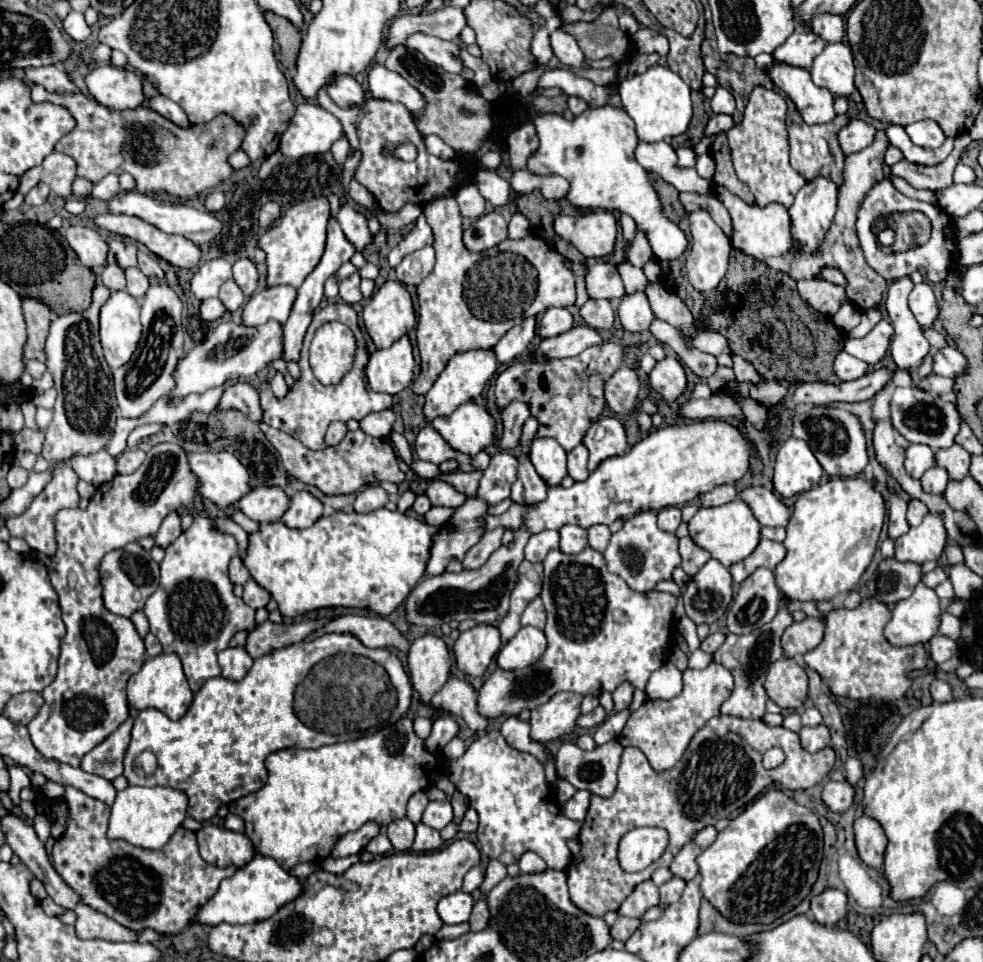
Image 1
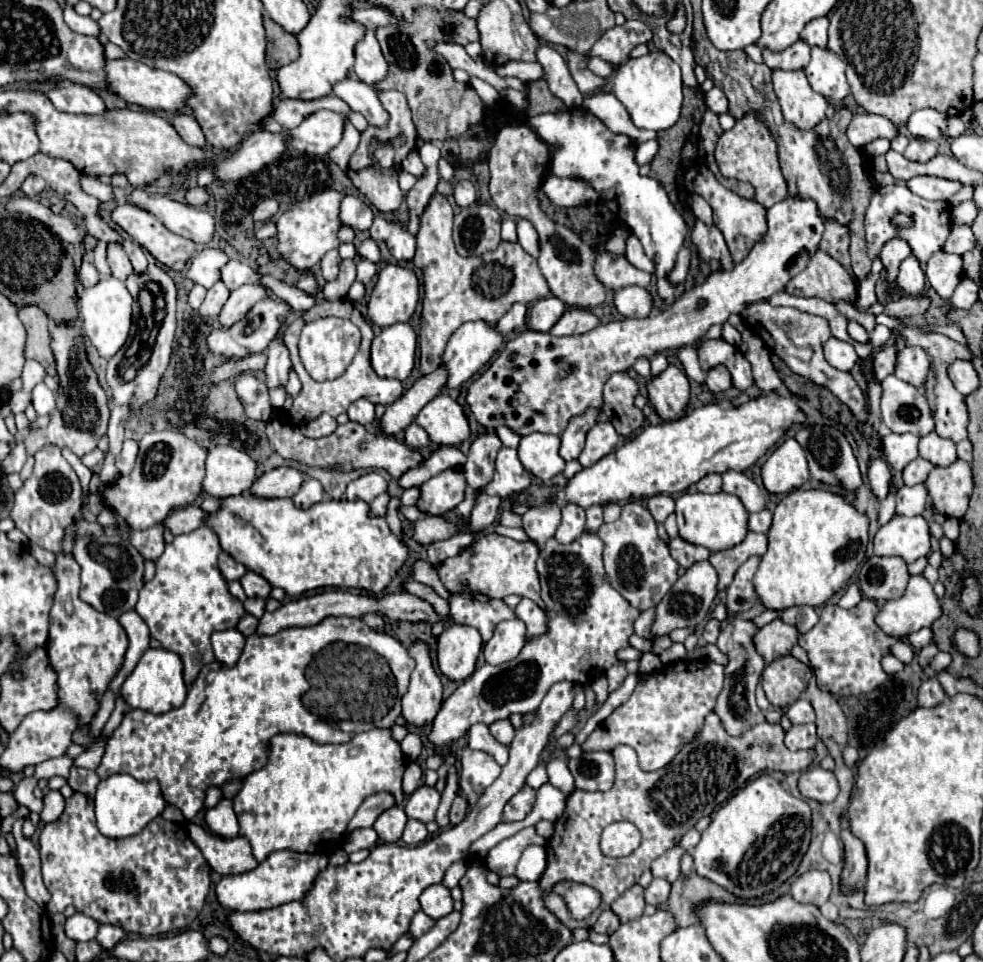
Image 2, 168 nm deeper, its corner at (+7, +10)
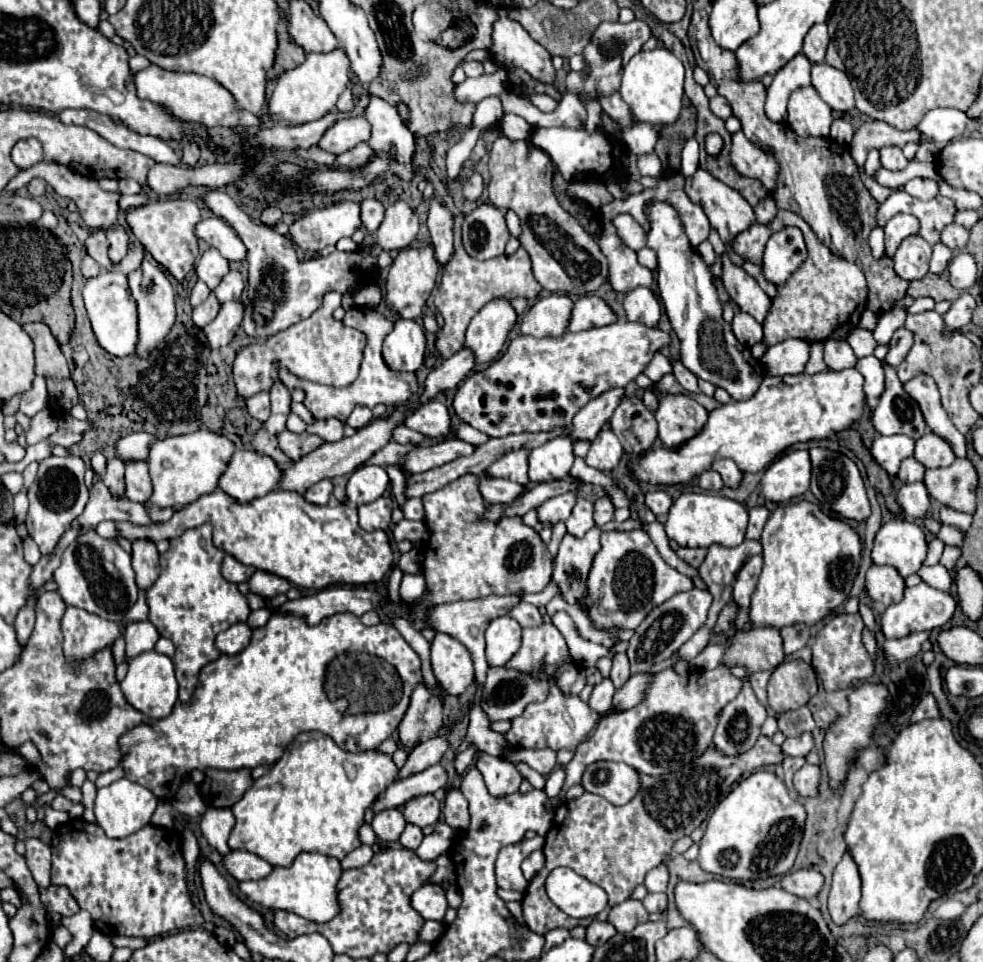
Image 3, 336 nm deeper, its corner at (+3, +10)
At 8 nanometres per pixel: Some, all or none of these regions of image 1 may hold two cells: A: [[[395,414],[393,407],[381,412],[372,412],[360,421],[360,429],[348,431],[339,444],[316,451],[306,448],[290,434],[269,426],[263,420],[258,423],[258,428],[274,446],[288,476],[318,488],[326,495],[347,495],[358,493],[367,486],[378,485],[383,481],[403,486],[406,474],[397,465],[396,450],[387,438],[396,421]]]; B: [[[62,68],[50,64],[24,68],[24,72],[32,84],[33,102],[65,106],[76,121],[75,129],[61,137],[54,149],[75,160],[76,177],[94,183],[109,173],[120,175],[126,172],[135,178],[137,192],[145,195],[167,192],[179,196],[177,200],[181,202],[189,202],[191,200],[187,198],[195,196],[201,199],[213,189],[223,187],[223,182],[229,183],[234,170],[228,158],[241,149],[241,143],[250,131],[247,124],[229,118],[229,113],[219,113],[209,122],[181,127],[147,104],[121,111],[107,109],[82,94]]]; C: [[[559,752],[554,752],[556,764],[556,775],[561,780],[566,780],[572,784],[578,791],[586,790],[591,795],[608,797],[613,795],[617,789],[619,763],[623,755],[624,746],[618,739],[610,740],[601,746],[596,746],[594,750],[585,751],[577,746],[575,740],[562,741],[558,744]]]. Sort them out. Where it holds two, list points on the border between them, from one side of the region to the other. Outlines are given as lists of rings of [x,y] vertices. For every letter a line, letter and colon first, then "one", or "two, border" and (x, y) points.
A: two, border (359, 429), (368, 435), (386, 438)
B: two, border (32, 84), (39, 84), (50, 91), (79, 91)
C: one

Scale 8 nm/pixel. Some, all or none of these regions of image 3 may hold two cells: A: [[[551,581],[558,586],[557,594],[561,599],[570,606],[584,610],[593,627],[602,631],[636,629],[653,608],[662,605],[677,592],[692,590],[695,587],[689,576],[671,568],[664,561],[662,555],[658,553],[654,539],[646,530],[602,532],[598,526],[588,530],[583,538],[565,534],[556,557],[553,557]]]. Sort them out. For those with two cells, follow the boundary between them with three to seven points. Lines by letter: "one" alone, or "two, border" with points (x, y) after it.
A: two, border (602, 532), (600, 549), (593, 556), (586, 580), (588, 603), (584, 609)

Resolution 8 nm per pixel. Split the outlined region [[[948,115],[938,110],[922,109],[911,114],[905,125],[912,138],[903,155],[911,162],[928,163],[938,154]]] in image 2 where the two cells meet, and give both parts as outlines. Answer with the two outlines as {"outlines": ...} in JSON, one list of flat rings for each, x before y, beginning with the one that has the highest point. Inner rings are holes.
{"outlines":[[[917,110,911,114,905,126,913,137,939,142,943,138,943,130,947,126,948,117,938,110]],[[912,137,903,155,911,162,928,163,938,154,939,142]]]}

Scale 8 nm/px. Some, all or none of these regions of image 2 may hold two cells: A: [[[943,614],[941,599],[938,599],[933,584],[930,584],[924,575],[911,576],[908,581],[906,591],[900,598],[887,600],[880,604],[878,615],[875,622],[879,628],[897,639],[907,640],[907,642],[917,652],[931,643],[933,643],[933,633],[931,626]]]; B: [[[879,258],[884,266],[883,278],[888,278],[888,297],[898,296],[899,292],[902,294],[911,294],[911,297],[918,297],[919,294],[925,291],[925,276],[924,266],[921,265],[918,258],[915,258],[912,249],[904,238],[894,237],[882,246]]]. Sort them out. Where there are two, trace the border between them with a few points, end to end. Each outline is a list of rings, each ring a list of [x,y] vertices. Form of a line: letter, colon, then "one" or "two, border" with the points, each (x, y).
A: two, border (930, 627), (921, 627), (910, 633), (906, 639)
B: two, border (911, 253), (898, 266), (895, 282), (900, 291)

